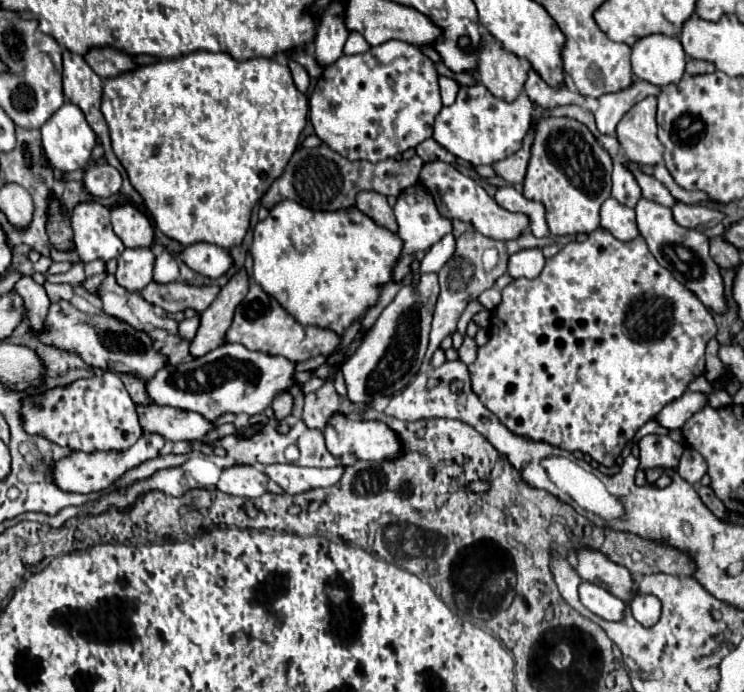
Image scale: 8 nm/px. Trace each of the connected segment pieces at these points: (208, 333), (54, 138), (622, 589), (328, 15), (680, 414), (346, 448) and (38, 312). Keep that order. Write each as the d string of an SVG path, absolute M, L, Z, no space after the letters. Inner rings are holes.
M245 270L231 276L231 280L221 288L215 302L201 314L201 324L195 338L189 344L189 354L193 358L205 356L225 342L225 334L233 322L233 312L237 304L245 298L249 290L249 280Z
M65 102L41 128L41 144L45 150L45 156L49 158L49 162L53 164L53 168L61 170L61 172L73 172L79 170L83 166L87 166L87 162L91 160L91 150L97 144L97 136L91 130L91 126L87 124L83 112L71 104Z
M579 550L575 558L577 558L577 574L583 580L609 590L625 604L631 604L637 590L631 572L625 566L607 560L605 554L595 550Z
M341 2L331 4L323 14L321 24L317 26L313 48L315 48L315 60L321 68L331 66L337 58L343 56L343 46L349 32L341 20L341 12L343 12Z
M685 392L681 398L667 404L657 416L657 424L667 430L679 430L685 420L689 420L697 410L701 410L707 404L705 396L701 392Z
M333 416L331 418L329 426L325 428L325 442L327 442L327 450L335 458L341 458L345 454L353 454L359 460L375 460L375 462L381 462L381 460L395 458L401 452L399 438L383 422L377 422L377 420L363 422L363 420L353 420L349 416Z
M23 276L15 284L15 290L23 298L31 330L35 334L41 334L41 330L45 330L45 314L49 312L49 306L51 306L45 288L39 286L31 276Z

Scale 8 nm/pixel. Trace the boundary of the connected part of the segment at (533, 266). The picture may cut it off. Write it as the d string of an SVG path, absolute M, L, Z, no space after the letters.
M527 248L509 256L507 274L511 278L537 278L541 270L543 270L541 248Z

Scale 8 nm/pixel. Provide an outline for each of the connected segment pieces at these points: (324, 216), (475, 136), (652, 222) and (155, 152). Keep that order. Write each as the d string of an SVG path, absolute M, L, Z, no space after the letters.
M283 200L279 202L265 220L261 220L257 226L255 226L255 234L253 234L253 244L251 244L251 256L253 256L253 280L269 294L273 296L291 316L295 316L303 326L307 324L313 324L313 326L321 326L321 328L331 328L335 332L343 332L353 320L357 320L367 308L371 308L377 298L379 298L379 286L377 284L385 284L385 282L391 282L391 268L395 264L395 260L399 258L401 254L401 238L381 226L377 226L371 218L367 218L365 214L361 214L357 208L351 208L351 210L337 210L337 212L313 212L297 202L291 202L291 200Z
M481 82L475 86L461 86L455 104L443 108L435 118L435 142L439 142L445 150L455 154L461 160L479 164L495 164L509 154L515 154L527 130L533 122L533 102L523 92L513 102L505 102L493 96Z
M641 198L635 206L637 212L637 226L641 236L645 238L649 252L657 258L661 266L665 266L677 282L689 288L709 310L717 314L727 314L727 298L725 298L725 284L719 272L719 266L709 256L709 238L699 230L687 230L673 220L673 214L667 206Z
M193 52L193 54L185 54L181 58L175 58L175 60L163 60L157 64L141 66L139 70L121 74L117 78L107 78L103 82L101 112L103 112L109 132L111 132L113 152L119 158L119 162L123 164L133 188L141 194L145 208L149 210L149 214L153 218L155 228L159 228L167 238L177 240L181 246L209 242L209 244L217 244L217 246L223 246L225 250L229 250L243 242L243 238L249 230L249 218L251 218L253 206L269 190L269 186L283 174L289 158L293 156L293 152L297 148L299 134L305 128L309 106L307 106L307 96L295 88L291 70L287 66L275 62L273 58L251 58L251 60L239 62L225 52L217 52L217 54L215 52Z

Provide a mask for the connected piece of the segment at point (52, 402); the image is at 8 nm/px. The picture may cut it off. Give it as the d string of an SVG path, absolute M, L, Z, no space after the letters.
M115 372L97 374L93 378L79 378L71 384L25 396L21 400L19 414L27 434L39 434L53 444L83 452L127 450L143 434L135 404Z

